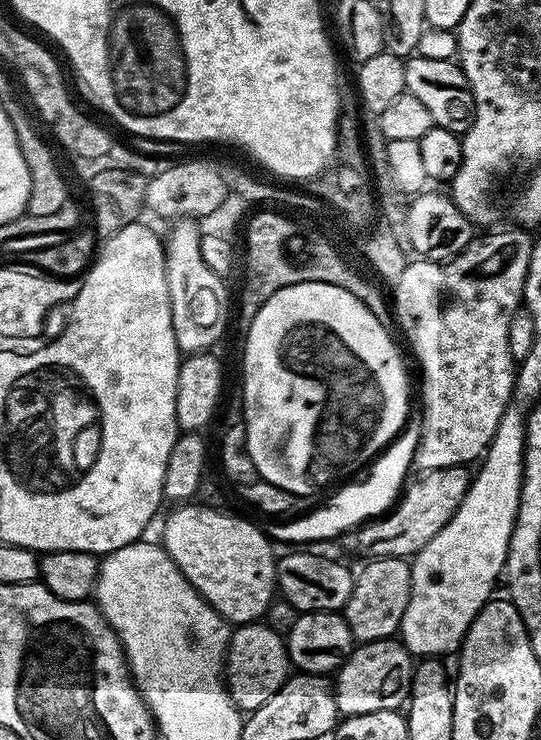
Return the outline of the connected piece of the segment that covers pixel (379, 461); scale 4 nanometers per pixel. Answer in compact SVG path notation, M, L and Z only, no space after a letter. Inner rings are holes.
M409 419L392 439L392 443L371 461L372 473L365 480L356 480L345 488L337 487L335 489L337 492L329 498L328 504L298 517L297 520L285 519L283 522L273 523L276 525L273 526L272 532L270 528L271 539L276 542L289 540L292 543L289 545L304 546L307 545L304 544L307 540L328 540L331 536L346 531L347 528L355 529L373 518L385 515L401 495L402 485L405 483L404 475L412 468L412 455L416 453L416 448L420 444L420 425L419 419Z

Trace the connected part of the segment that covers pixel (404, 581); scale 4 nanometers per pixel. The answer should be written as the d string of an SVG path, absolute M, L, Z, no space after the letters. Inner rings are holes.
M378 556L367 561L361 572L355 573L352 593L342 609L344 621L350 626L352 639L356 642L386 640L400 631L402 614L410 602L411 563L402 556Z

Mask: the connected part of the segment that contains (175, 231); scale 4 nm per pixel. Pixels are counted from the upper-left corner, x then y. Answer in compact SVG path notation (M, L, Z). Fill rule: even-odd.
M177 219L171 228L172 233L166 236L164 265L174 338L181 353L206 352L215 349L215 344L223 338L224 327L228 324L228 288L224 285L227 283L225 277L214 274L214 270L202 262L201 231L195 219Z

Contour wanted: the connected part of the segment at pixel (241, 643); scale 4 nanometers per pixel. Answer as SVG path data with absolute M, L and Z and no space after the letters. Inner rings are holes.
M260 622L240 626L233 631L226 653L226 687L241 713L247 714L262 706L262 702L273 696L289 675L288 649L281 633Z

